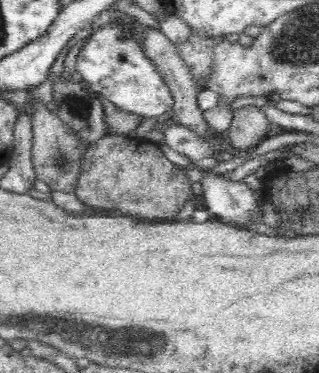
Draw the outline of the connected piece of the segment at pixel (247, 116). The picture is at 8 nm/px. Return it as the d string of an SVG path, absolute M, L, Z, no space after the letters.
M249 104L235 110L227 130L232 147L248 151L255 148L266 138L269 124L265 112L256 105Z

